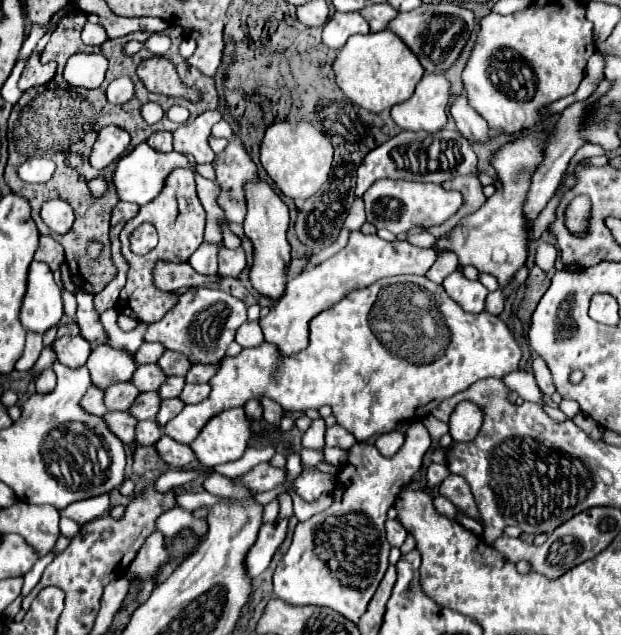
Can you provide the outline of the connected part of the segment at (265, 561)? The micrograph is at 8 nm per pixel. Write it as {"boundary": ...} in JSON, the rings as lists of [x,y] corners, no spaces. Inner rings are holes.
{"boundary":[[[276,520],[272,524],[262,524],[256,542],[250,546],[250,552],[246,552],[246,574],[250,578],[256,578],[268,568],[276,548],[286,536],[286,526],[288,526],[288,520]]]}

